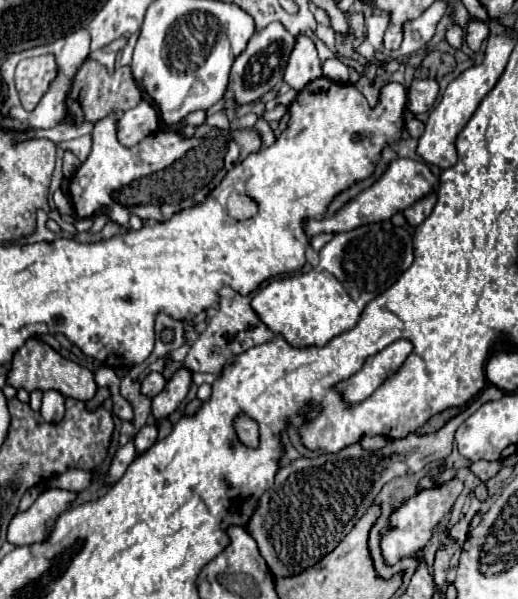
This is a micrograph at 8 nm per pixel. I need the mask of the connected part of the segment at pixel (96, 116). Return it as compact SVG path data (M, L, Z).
M87 57L73 79L73 87L67 97L67 111L69 111L69 117L73 119L73 123L99 121L99 119L105 119L109 113L127 111L133 105L137 105L139 101L141 101L141 91L133 79L129 67L119 67L119 69L115 69L113 75L109 75L103 65L99 65L95 59Z

